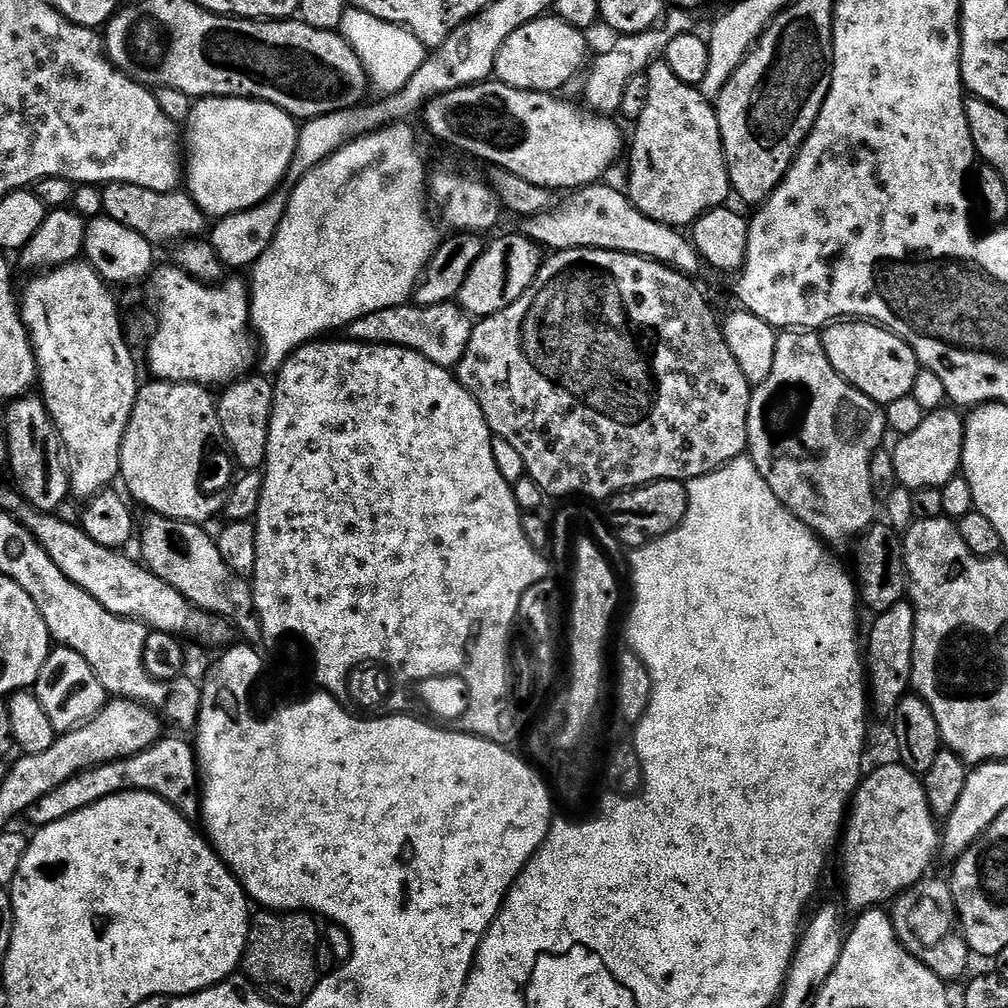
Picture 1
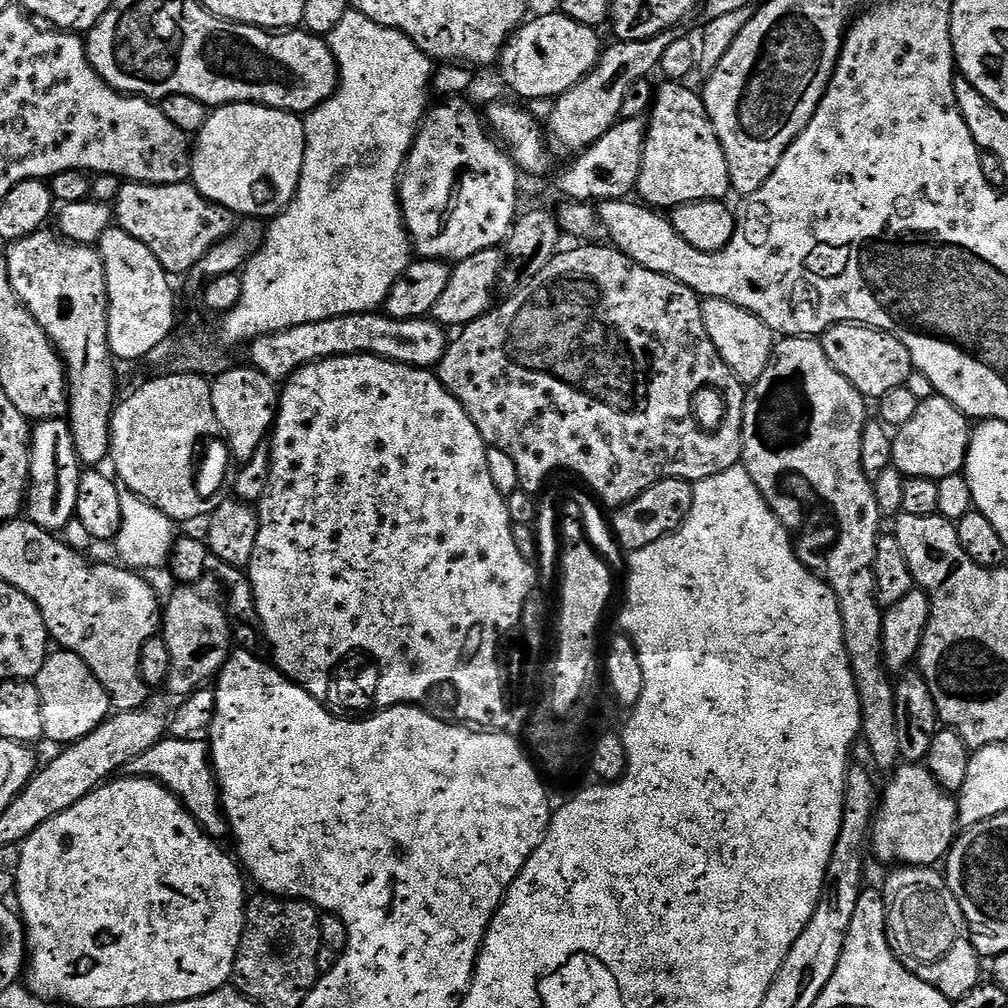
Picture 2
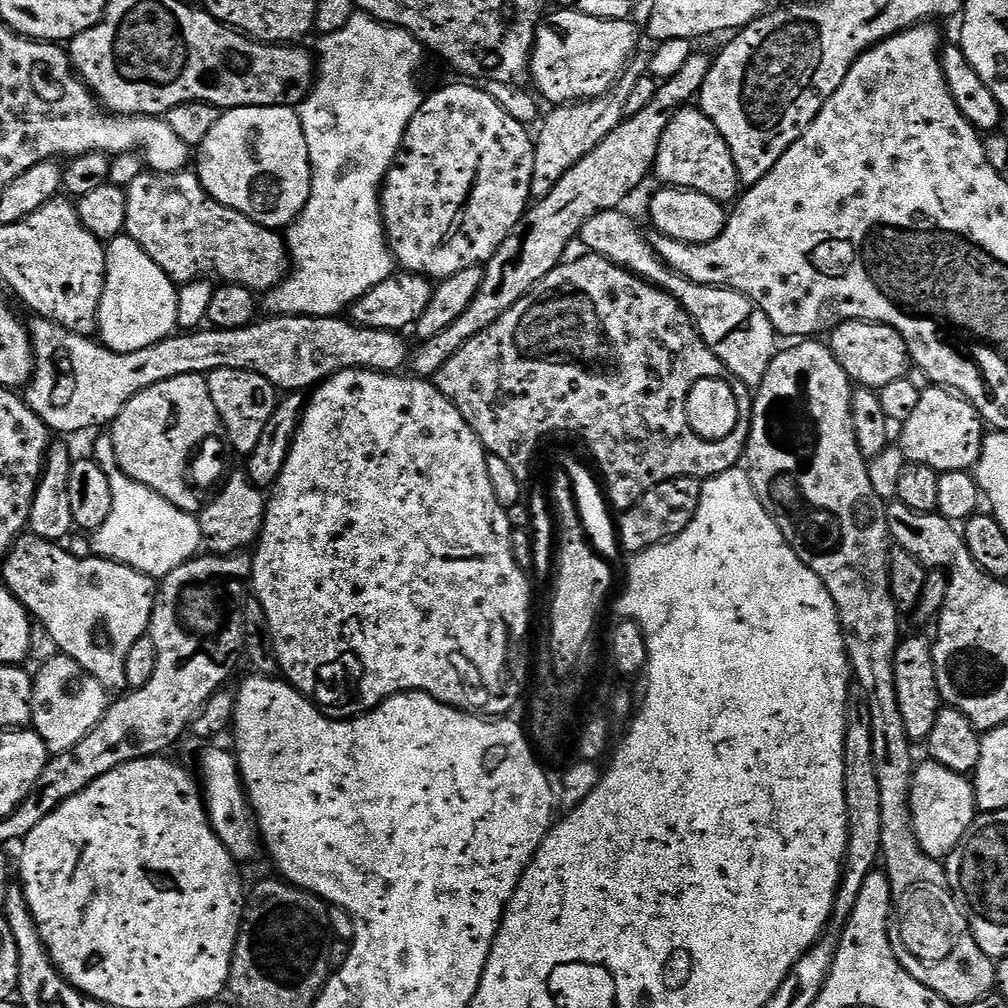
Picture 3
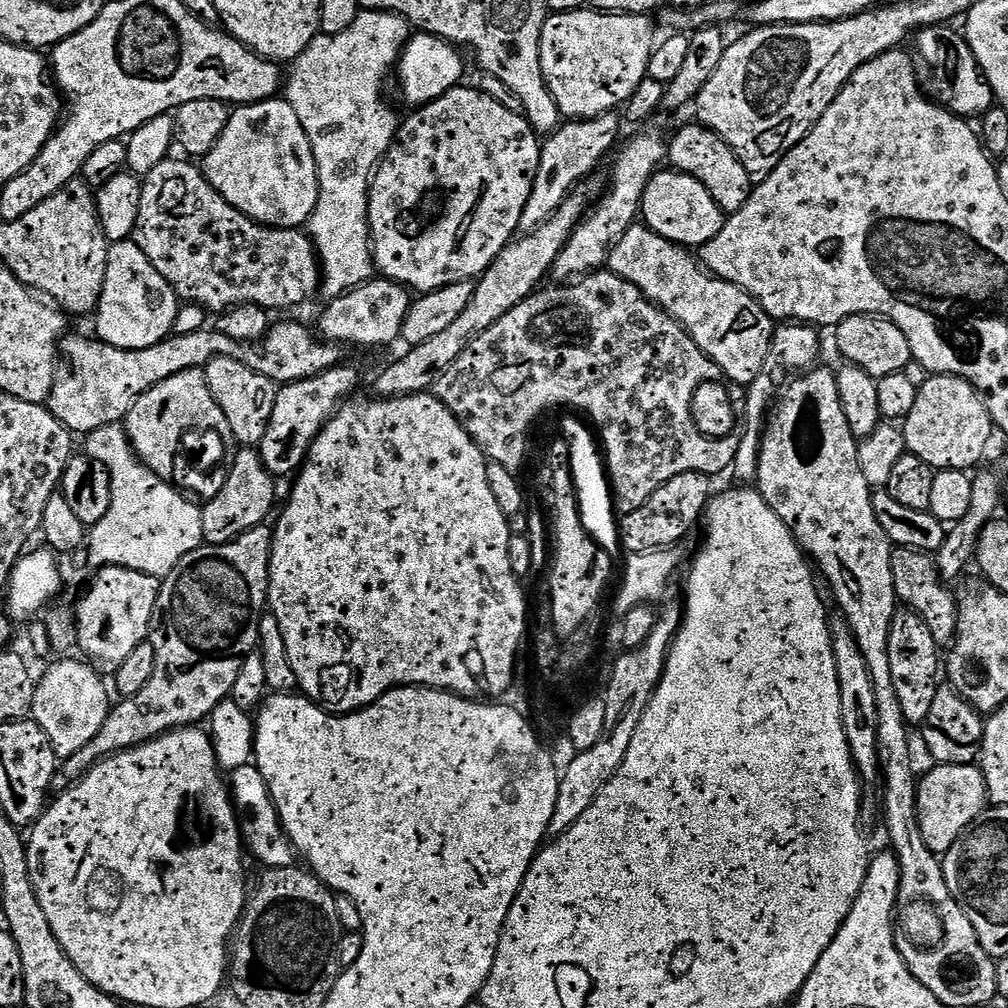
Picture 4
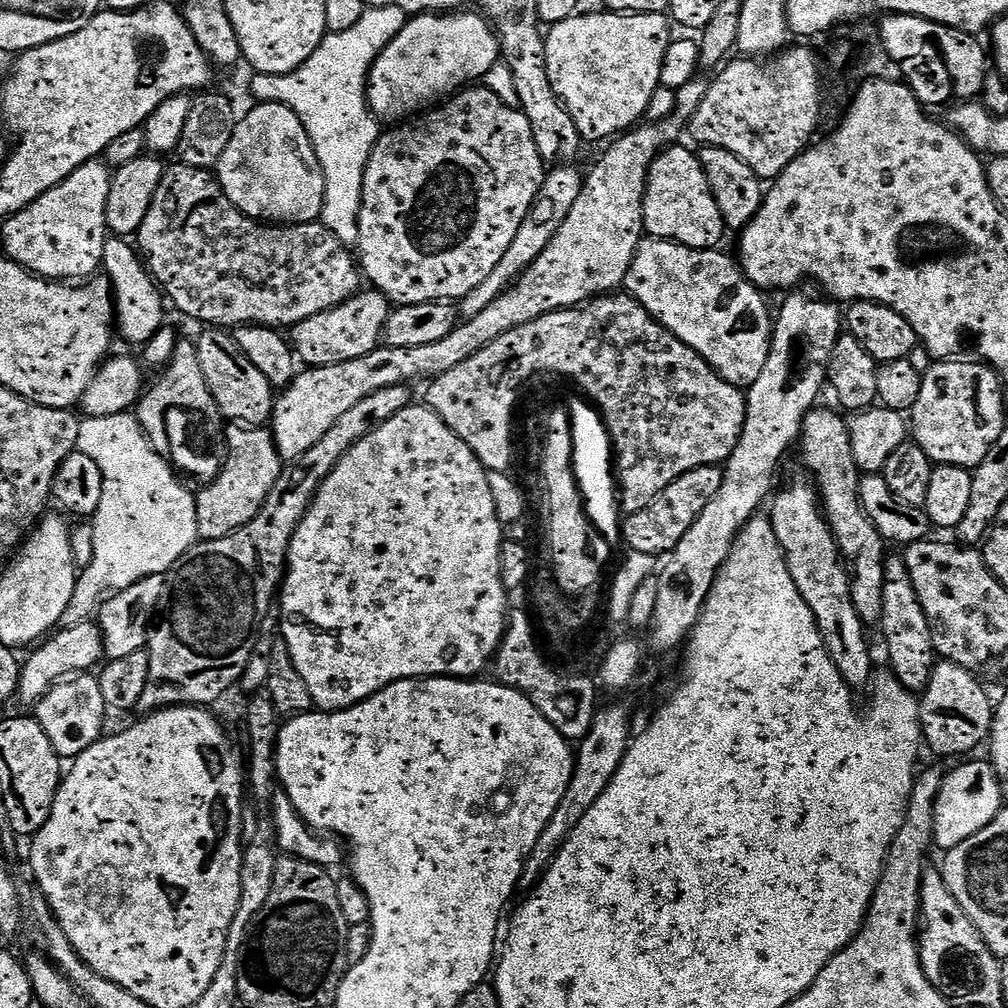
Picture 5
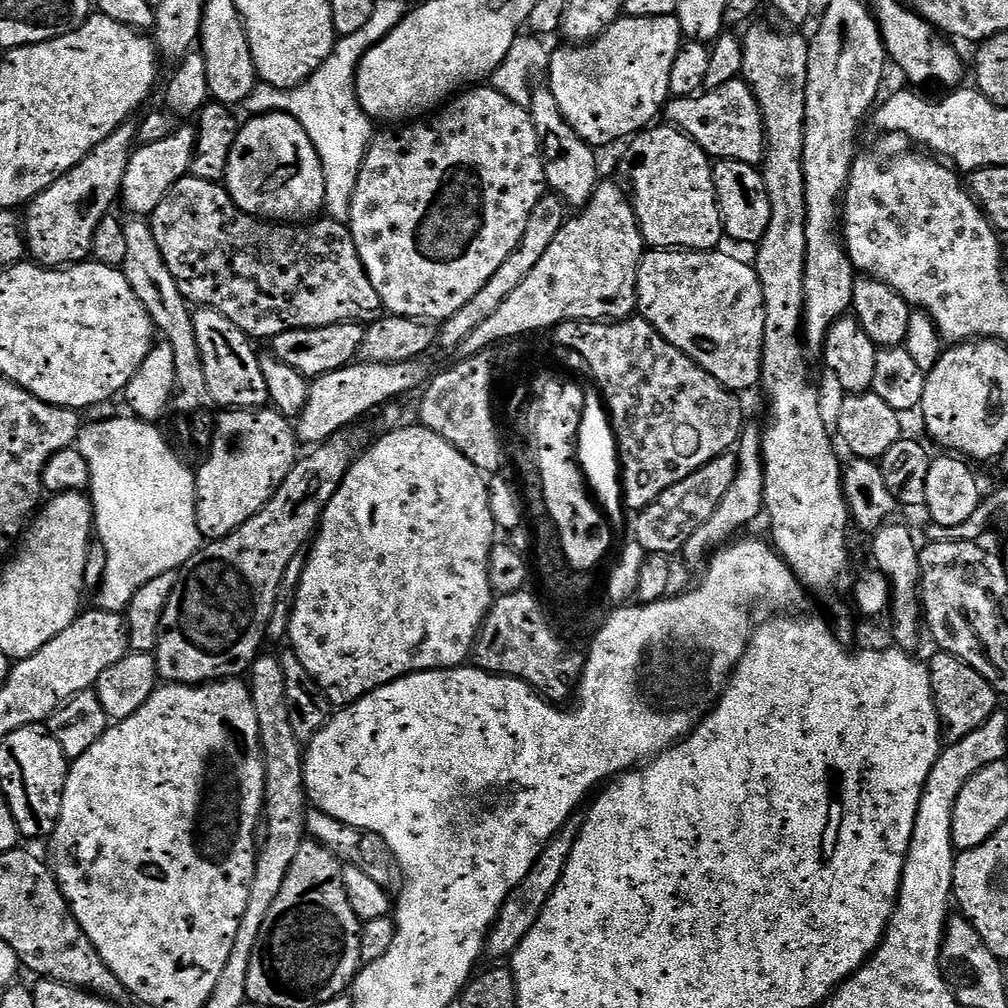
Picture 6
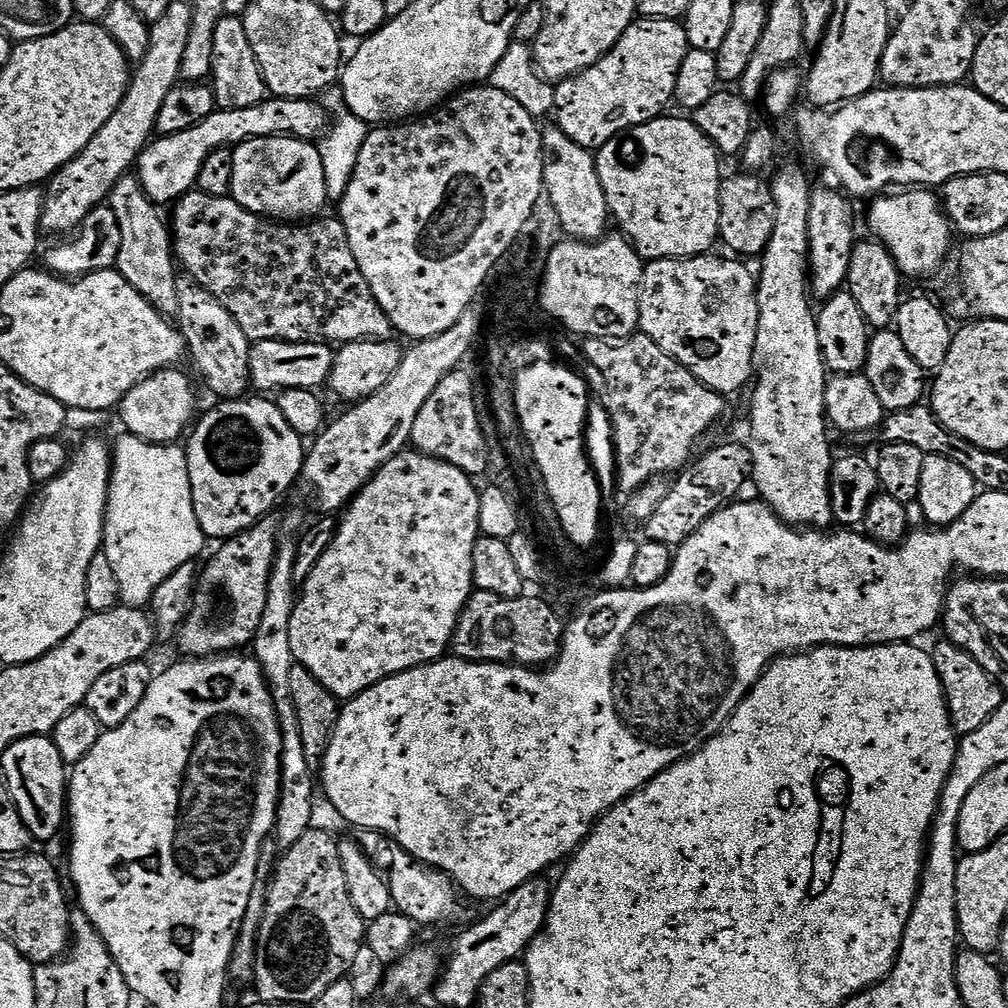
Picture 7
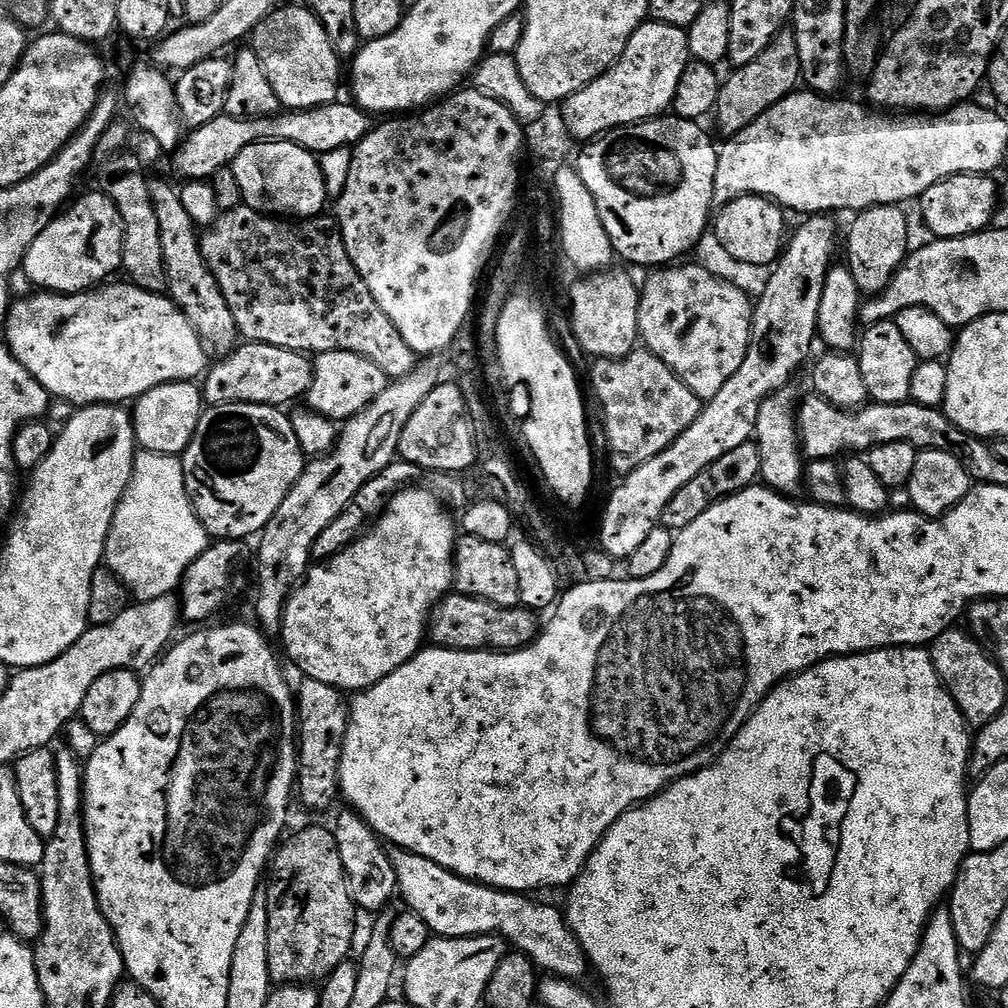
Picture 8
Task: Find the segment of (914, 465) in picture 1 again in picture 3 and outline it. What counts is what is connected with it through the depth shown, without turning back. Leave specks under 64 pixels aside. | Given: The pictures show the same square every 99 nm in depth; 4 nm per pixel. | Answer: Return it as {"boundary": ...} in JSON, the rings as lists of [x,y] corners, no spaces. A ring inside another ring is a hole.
{"boundary":[[[931,386],[920,393],[918,407],[899,432],[898,447],[907,463],[930,466],[938,473],[966,472],[975,469],[980,458],[986,425],[976,413],[976,407],[963,396],[947,388]]]}

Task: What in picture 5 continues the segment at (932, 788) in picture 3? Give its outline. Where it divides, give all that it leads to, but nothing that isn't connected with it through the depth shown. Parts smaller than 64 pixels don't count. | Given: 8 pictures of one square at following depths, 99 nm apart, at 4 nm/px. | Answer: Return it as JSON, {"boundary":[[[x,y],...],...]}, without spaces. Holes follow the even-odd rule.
{"boundary":[[[987,759],[960,762],[952,773],[945,775],[940,784],[938,798],[934,806],[935,847],[947,850],[958,846],[958,842],[966,842],[966,838],[974,838],[982,826],[990,826],[994,818],[1005,807],[1006,793],[1000,788],[1000,779],[995,768]]]}

